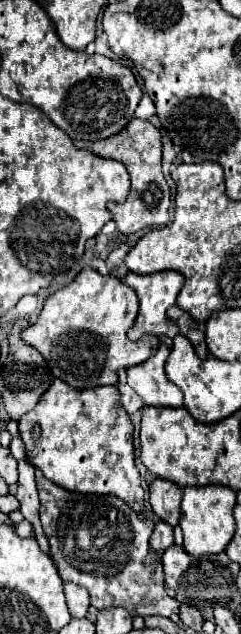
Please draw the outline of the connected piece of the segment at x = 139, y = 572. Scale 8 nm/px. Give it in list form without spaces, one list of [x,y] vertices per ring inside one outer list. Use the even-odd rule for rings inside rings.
[[[36,471],[40,493],[40,521],[50,541],[52,559],[64,581],[72,581],[90,591],[90,603],[102,611],[122,607],[132,617],[178,613],[180,603],[164,587],[160,557],[150,549],[148,539],[154,521],[136,513],[130,505],[114,495],[80,495],[70,493],[48,481]]]

